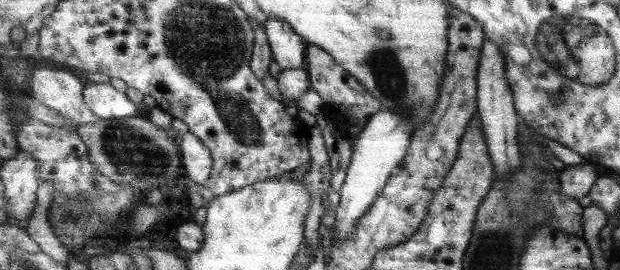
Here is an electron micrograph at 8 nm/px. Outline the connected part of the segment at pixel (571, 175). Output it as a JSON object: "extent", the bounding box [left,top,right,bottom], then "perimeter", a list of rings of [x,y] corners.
{"extent":[562,164,600,200],"perimeter":[[[593,164],[569,165],[562,169],[562,193],[570,200],[590,196],[600,179]]]}

